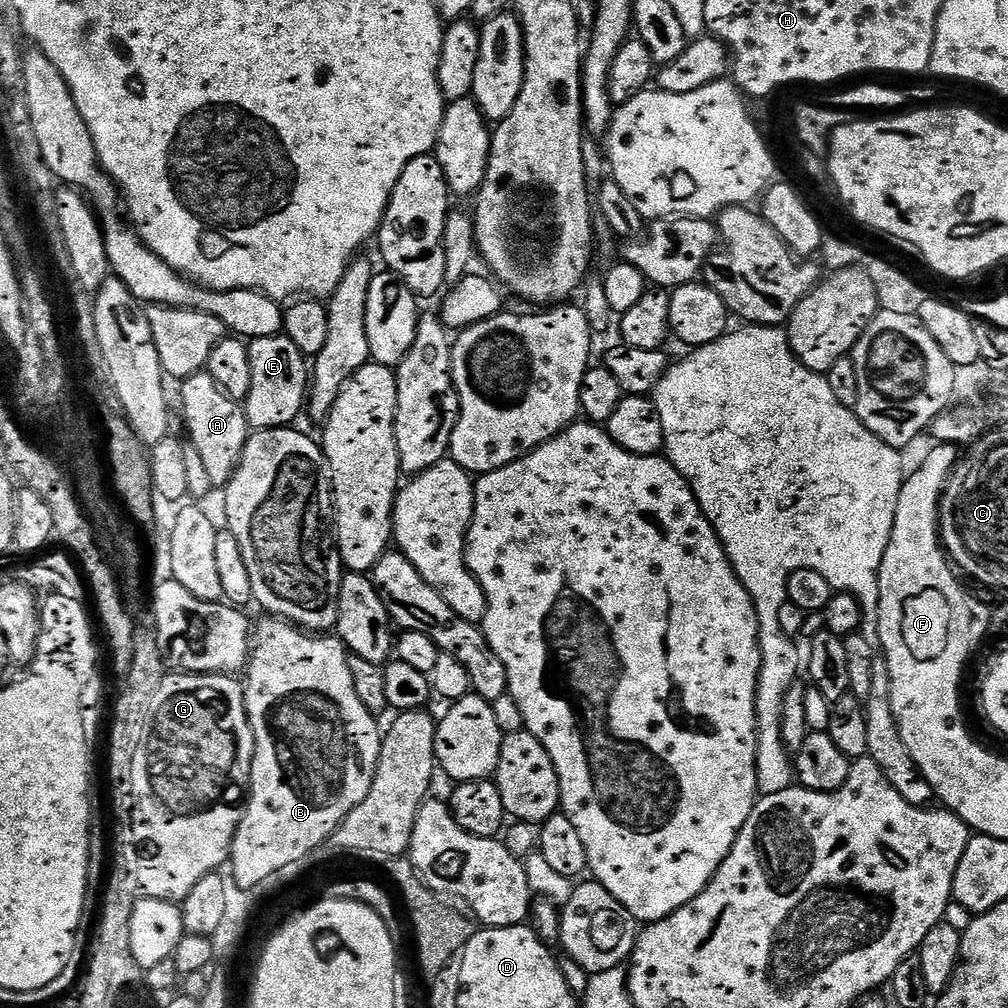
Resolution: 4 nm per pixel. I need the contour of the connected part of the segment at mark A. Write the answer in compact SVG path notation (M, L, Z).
M206 370L183 380L179 388L180 408L184 411L184 424L188 427L189 438L192 439L191 447L198 450L213 489L223 489L225 484L232 481L232 475L236 472L240 455L250 435L244 409L220 389L218 382L214 382L214 378Z

